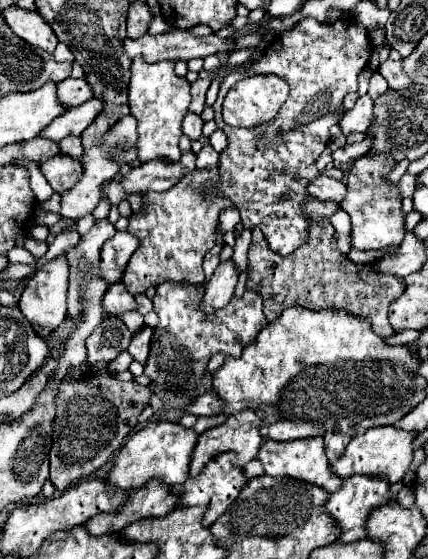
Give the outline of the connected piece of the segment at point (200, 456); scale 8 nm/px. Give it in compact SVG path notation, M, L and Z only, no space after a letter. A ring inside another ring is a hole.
M243 410L239 414L227 416L225 424L215 426L215 428L211 428L199 436L199 444L195 446L195 452L193 452L193 458L189 464L189 474L197 476L213 456L217 456L221 452L229 452L229 450L235 452L237 466L245 466L249 460L253 460L257 456L259 446L263 442L263 436L259 430L261 430L261 416L255 410Z

